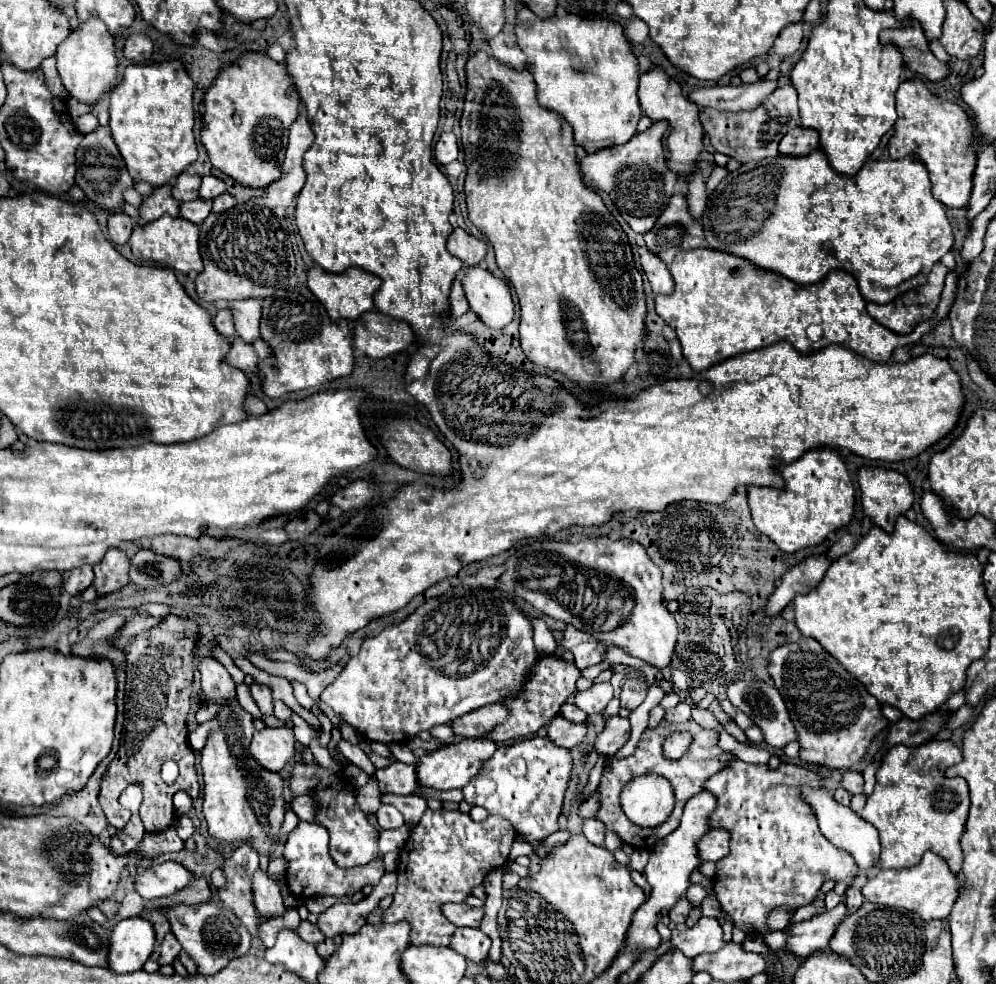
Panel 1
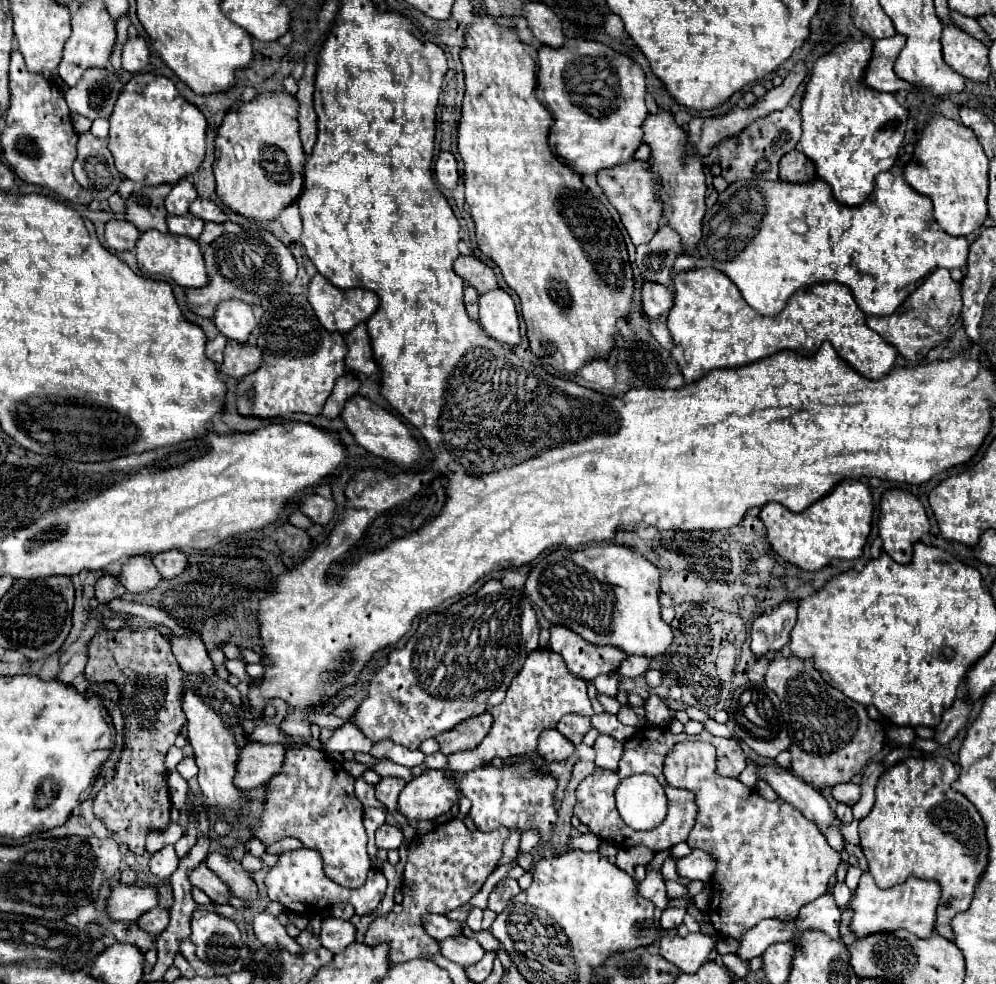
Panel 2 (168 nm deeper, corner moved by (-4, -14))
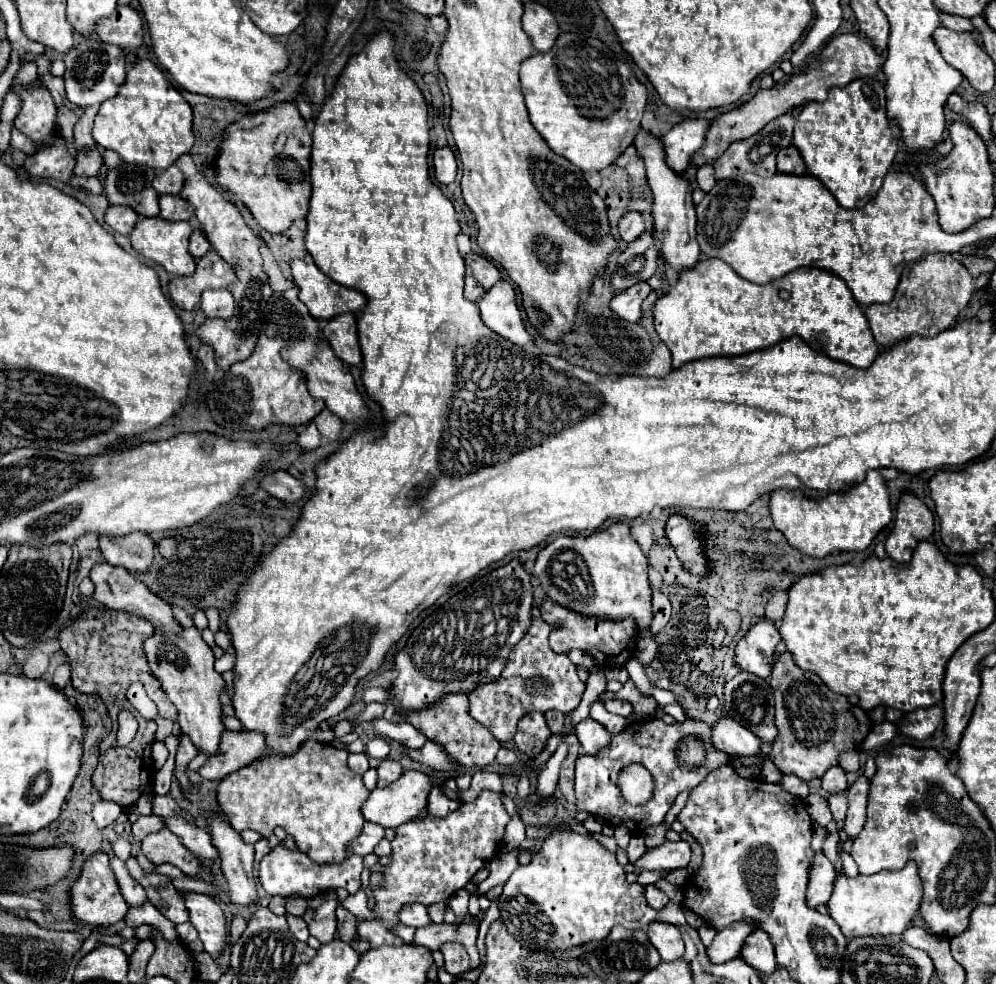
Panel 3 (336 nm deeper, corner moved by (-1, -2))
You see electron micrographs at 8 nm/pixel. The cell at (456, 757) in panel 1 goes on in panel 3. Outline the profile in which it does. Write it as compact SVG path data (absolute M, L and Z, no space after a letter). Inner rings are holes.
M407 770L399 780L389 784L387 788L375 788L365 804L361 806L363 818L373 824L381 824L383 828L397 828L409 820L413 820L425 806L427 806L427 796L431 792L431 778L425 776L423 772L417 770Z

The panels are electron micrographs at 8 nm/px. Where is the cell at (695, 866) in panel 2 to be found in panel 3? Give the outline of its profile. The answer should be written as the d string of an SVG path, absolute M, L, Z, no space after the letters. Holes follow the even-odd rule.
M685 840L663 842L657 848L647 848L645 854L635 862L641 870L675 870L687 866L691 858L691 848Z

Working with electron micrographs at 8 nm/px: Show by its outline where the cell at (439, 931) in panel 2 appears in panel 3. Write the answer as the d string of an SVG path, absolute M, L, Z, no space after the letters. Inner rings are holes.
M407 904L405 908L401 908L399 912L399 920L405 926L427 926L429 924L429 916L427 916L427 908L423 904Z

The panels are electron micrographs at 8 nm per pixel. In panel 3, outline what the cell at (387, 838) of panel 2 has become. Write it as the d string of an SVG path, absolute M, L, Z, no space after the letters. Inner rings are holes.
M365 822L357 840L353 840L353 844L349 844L349 852L357 854L357 856L371 854L373 848L383 840L383 832L385 832L385 828L381 828L379 824Z

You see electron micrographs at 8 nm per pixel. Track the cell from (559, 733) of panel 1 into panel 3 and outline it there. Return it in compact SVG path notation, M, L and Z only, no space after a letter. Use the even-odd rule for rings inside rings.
M527 712L517 724L517 732L513 736L513 742L523 754L527 754L529 758L535 758L545 748L545 742L549 736L551 736L549 726L547 726L543 714L541 712Z

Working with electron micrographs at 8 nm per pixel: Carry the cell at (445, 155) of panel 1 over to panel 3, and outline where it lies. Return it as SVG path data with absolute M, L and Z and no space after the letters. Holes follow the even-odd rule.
M437 148L433 154L433 170L435 170L435 178L441 184L451 184L455 182L457 176L457 160L455 154L451 152L451 148Z

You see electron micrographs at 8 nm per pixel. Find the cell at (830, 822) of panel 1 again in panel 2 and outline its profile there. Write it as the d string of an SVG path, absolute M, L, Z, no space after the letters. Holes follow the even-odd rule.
M760 766L760 778L764 778L782 800L800 810L820 830L842 830L842 822L834 816L828 800L814 786L804 784L788 770L776 770L770 766Z

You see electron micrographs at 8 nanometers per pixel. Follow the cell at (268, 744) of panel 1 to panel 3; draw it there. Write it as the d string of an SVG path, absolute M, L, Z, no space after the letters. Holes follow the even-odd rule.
M231 732L221 734L221 748L199 768L205 780L223 780L227 774L255 762L265 750L265 736L259 732Z

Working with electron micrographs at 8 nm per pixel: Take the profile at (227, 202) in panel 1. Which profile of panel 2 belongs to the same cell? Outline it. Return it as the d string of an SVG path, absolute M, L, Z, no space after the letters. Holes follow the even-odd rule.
M206 222L204 234L200 236L200 244L210 244L210 242L216 240L222 232L224 232L224 224L218 224L218 222Z

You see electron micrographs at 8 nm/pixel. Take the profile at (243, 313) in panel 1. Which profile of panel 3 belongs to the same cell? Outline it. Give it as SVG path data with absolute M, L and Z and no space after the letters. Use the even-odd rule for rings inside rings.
M227 288L221 290L205 290L201 296L201 310L207 318L231 318L235 308L233 294Z

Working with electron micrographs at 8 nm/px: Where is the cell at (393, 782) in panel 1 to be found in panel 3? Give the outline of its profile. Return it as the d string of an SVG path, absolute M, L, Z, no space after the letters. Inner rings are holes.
M389 758L381 760L381 764L377 766L377 774L379 774L377 786L381 786L381 788L389 786L391 782L395 782L395 780L401 776L401 772L403 772L403 768L401 768L401 764L399 764L399 762L389 760Z

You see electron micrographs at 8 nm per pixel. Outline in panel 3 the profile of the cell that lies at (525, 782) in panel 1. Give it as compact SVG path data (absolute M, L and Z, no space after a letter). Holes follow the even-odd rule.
M427 742L421 750L415 750L415 748L409 748L403 744L403 752L415 760L415 762L421 762L425 766L431 766L431 768L437 768L437 770L445 770L445 772L455 772L459 766L453 764L449 760L449 756L441 750L439 744L433 744L433 742Z

